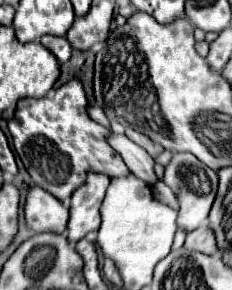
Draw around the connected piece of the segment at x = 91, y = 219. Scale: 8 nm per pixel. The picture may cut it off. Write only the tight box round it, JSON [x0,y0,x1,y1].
[66,172,110,242]

